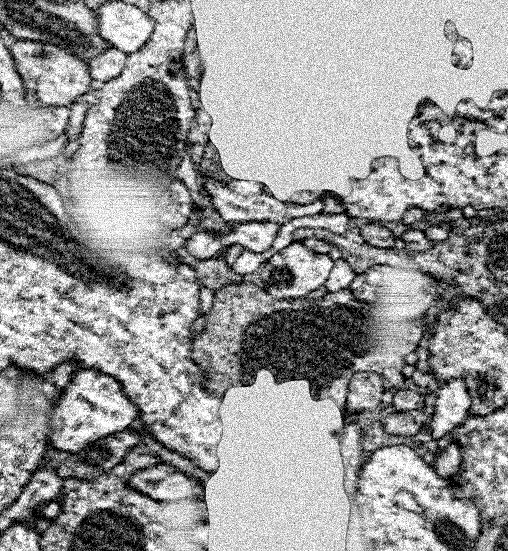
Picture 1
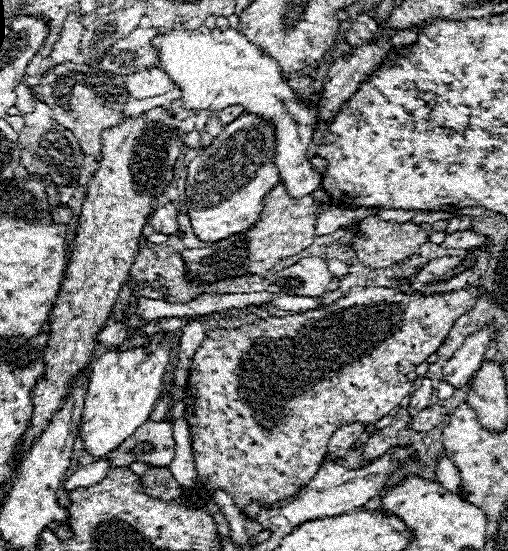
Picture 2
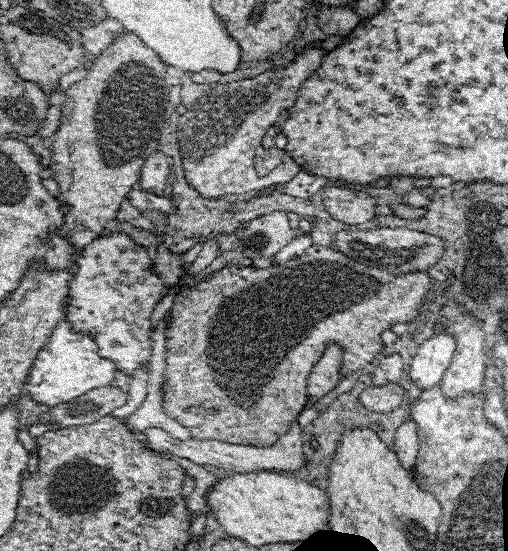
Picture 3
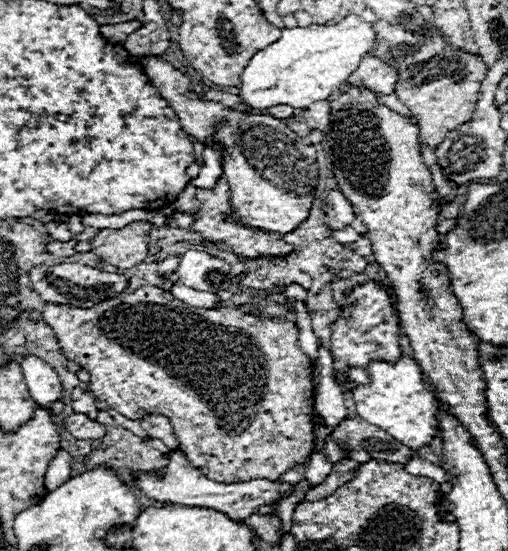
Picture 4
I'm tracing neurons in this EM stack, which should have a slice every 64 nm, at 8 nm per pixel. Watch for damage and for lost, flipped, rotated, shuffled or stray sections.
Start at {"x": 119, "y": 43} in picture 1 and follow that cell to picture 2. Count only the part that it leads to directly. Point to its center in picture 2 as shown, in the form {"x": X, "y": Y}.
{"x": 216, "y": 71}

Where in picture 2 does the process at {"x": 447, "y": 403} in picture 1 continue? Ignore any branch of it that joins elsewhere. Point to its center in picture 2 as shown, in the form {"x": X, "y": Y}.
{"x": 460, "y": 367}

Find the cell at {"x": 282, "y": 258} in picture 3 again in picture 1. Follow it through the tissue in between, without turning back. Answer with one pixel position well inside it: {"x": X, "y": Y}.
{"x": 343, "y": 274}

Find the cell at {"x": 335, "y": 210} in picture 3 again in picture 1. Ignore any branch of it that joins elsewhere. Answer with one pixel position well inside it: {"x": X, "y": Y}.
{"x": 381, "y": 238}

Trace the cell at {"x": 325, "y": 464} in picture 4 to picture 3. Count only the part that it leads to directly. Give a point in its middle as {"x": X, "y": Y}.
{"x": 289, "y": 454}

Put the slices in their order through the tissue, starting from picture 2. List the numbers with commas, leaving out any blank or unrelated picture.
2, 4, 3, 1

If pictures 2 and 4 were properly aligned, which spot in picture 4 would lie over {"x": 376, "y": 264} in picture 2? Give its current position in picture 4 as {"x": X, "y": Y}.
{"x": 131, "y": 265}

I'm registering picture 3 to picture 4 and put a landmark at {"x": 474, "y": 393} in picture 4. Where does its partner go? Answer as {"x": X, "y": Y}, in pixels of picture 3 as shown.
{"x": 0, "y": 350}

